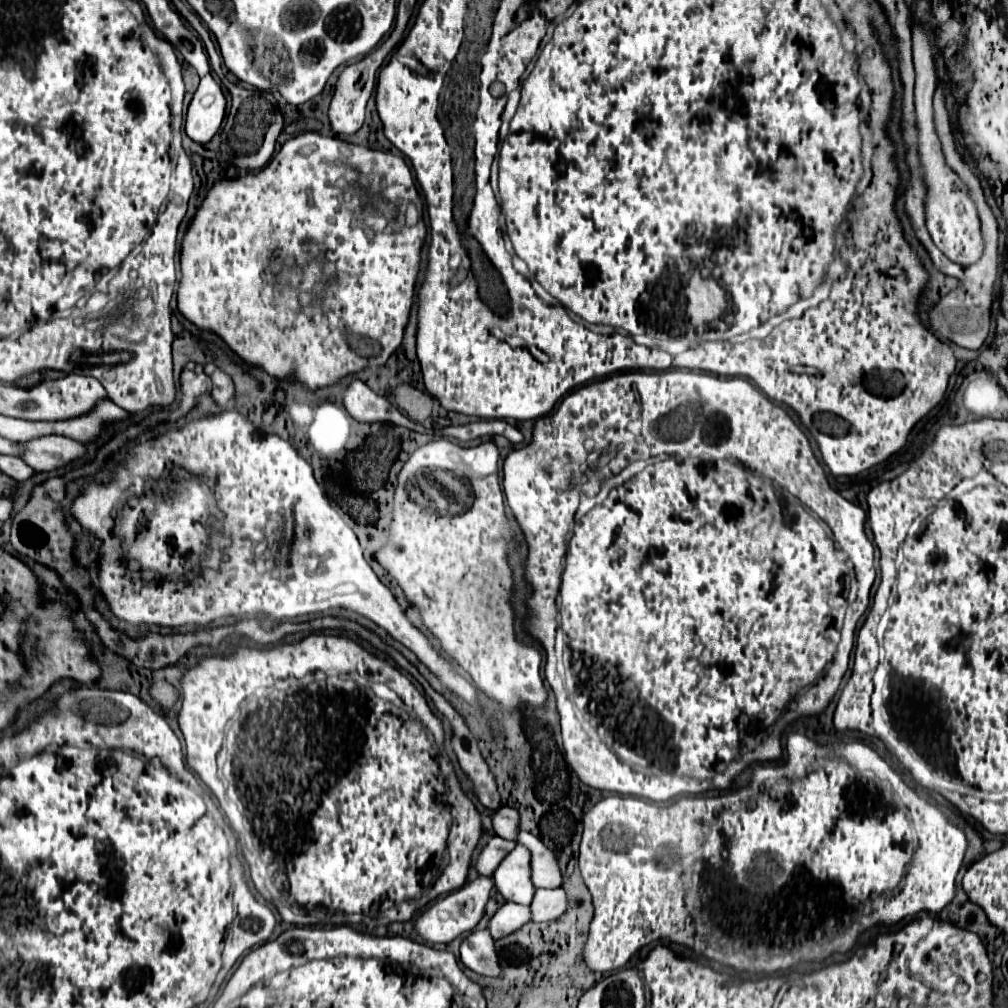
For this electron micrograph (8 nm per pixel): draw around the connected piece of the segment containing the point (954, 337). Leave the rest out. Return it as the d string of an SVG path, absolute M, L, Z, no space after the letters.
M965 285L945 295L929 313L929 321L933 331L947 341L957 343L965 349L981 349L989 331L991 331L991 297L987 295L973 295L967 291Z

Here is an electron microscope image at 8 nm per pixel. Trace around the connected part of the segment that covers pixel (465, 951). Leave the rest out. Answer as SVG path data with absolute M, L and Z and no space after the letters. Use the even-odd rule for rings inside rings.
M473 931L465 937L461 943L461 961L467 969L485 975L485 977L499 977L501 965L495 953L495 941L491 933L485 931Z

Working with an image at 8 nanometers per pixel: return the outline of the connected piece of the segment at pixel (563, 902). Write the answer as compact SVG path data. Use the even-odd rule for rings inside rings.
M563 887L559 889L537 889L535 899L531 903L533 921L555 921L567 913L571 901Z

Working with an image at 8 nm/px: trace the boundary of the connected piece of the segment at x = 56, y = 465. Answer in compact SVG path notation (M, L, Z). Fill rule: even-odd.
M59 435L33 439L29 443L23 443L23 447L25 453L21 459L35 471L55 471L71 461L85 457L85 447L81 443Z

